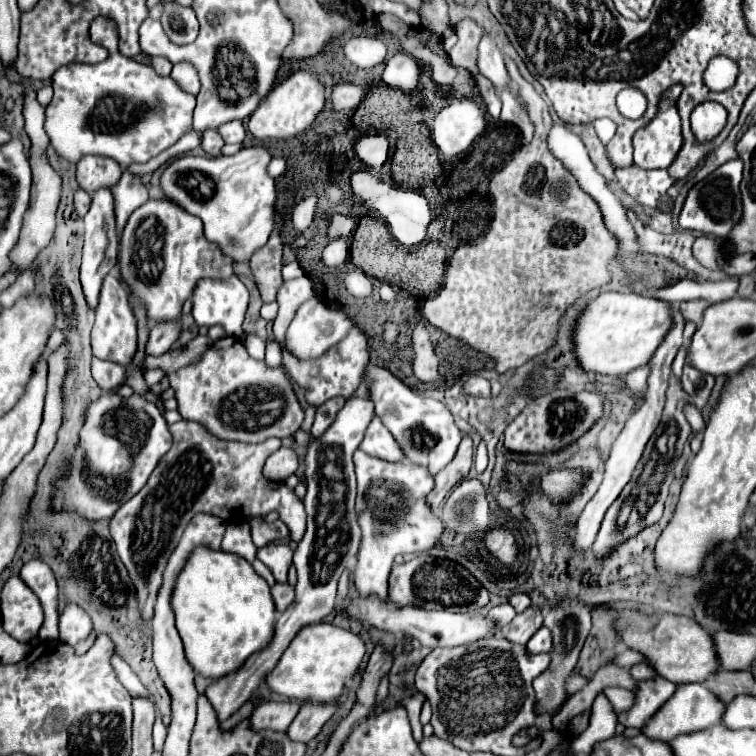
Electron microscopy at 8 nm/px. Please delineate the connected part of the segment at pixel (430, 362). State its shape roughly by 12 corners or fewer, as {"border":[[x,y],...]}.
{"border":[[422,323],[412,331],[414,375],[438,377],[440,357]]}

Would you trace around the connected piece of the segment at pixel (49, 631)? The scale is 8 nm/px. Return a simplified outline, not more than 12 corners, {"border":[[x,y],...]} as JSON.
{"border":[[28,561],[22,581],[44,609],[40,639],[58,639],[58,587],[44,561]]}

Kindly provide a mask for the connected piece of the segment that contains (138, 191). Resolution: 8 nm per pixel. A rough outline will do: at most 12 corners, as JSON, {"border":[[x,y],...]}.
{"border":[[124,171],[112,187],[116,227],[122,233],[130,213],[148,199],[138,177]]}

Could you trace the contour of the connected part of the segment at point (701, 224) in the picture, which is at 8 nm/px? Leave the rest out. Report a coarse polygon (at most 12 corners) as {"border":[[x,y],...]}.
{"border":[[742,161],[696,183],[680,227],[726,235],[742,215]]}

